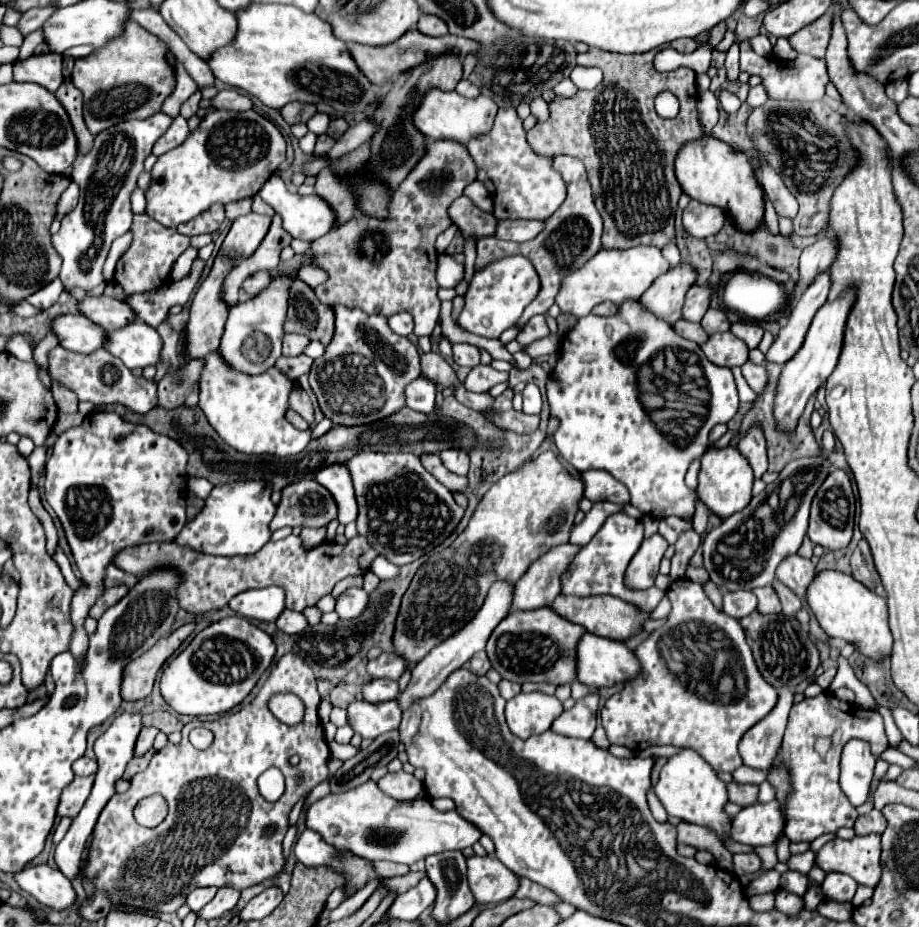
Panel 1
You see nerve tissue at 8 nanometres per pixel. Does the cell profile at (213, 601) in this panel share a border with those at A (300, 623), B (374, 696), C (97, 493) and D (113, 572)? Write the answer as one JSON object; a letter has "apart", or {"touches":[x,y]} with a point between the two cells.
{"A":{"touches":[293,610]},"B":"apart","C":{"touches":[140,544]},"D":{"touches":[126,571]}}

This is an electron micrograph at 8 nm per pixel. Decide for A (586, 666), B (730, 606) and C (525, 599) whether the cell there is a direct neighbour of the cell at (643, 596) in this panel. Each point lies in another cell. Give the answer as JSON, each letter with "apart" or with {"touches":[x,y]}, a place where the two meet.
{"A":"apart","B":"apart","C":{"touches":[565,569]}}

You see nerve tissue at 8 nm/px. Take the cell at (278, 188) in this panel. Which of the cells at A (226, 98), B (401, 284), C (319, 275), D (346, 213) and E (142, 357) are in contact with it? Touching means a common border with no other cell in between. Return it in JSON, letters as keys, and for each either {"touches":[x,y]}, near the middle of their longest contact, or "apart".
{"A":"apart","B":{"touches":[321,236]},"C":"apart","D":{"touches":[328,206]},"E":"apart"}

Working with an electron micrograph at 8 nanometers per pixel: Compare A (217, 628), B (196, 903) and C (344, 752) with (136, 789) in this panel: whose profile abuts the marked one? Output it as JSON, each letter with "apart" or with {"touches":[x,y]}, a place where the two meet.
{"A":{"touches":[211,716]},"B":{"touches":[197,888]},"C":{"touches":[329,750]}}

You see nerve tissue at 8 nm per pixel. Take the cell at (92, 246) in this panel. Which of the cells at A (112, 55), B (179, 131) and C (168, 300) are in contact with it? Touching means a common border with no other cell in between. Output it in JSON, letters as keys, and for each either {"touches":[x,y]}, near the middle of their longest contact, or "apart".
{"A":{"touches":[126,120]},"B":{"touches":[161,134]},"C":"apart"}

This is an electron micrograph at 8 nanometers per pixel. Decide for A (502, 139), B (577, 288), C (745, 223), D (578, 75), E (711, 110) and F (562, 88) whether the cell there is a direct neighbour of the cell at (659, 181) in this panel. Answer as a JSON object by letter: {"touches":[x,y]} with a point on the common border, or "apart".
{"A":{"touches":[534,149]},"B":{"touches":[632,246]},"C":{"touches":[675,158]},"D":{"touches":[600,81]},"E":{"touches":[697,114]},"F":{"touches":[567,96]}}

